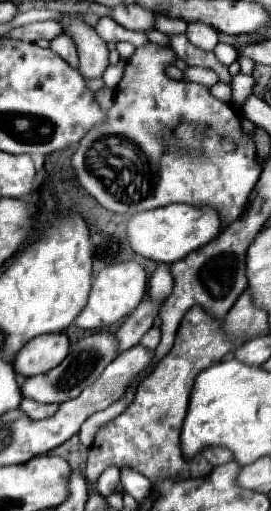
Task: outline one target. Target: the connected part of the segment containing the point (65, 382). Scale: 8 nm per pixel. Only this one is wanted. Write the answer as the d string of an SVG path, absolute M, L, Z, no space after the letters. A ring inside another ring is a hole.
M96 333L96 335L88 335L84 339L80 339L68 353L68 357L54 369L42 373L42 375L34 375L28 377L24 381L24 385L20 387L22 397L38 401L38 403L64 403L70 401L74 397L78 397L88 385L92 385L100 373L106 369L106 365L116 357L116 349L118 343L114 341L112 333Z

